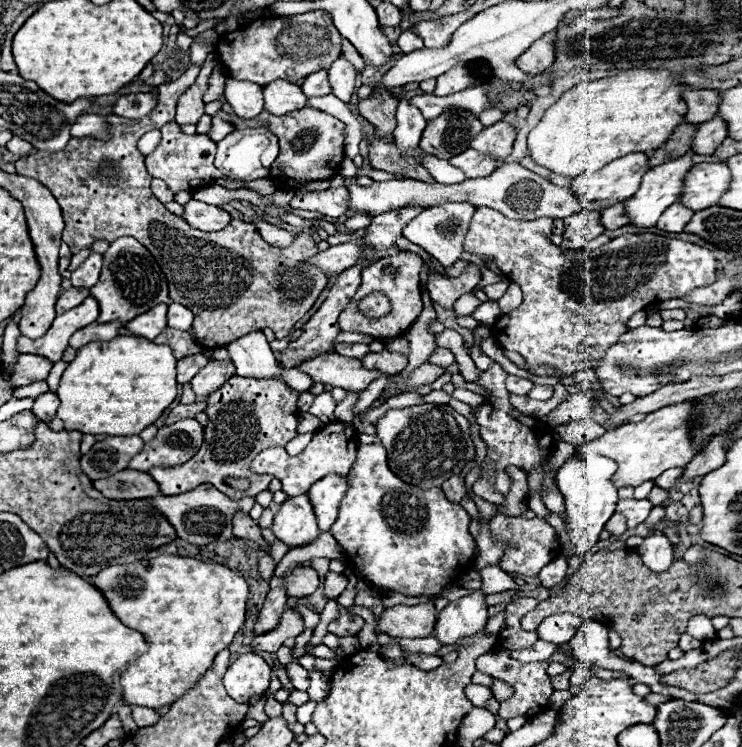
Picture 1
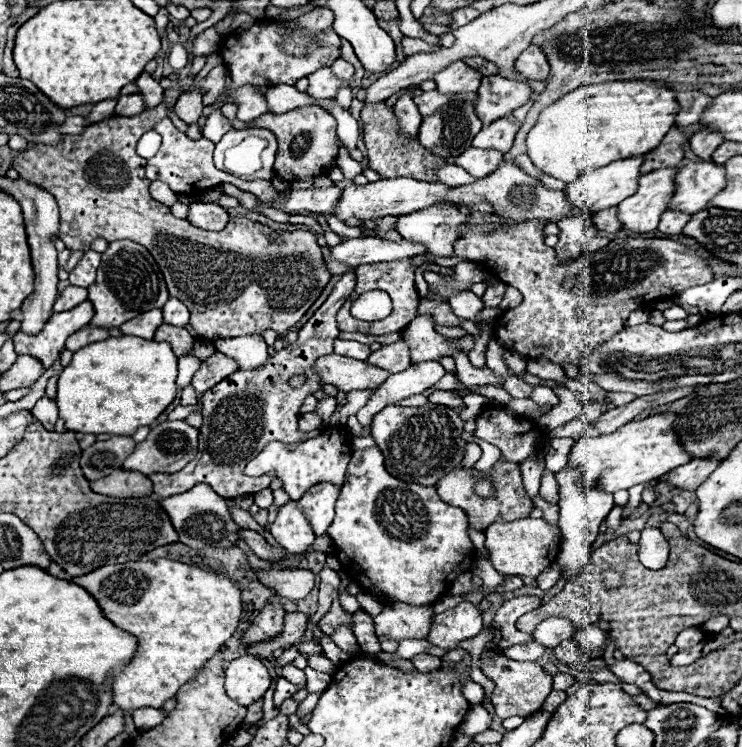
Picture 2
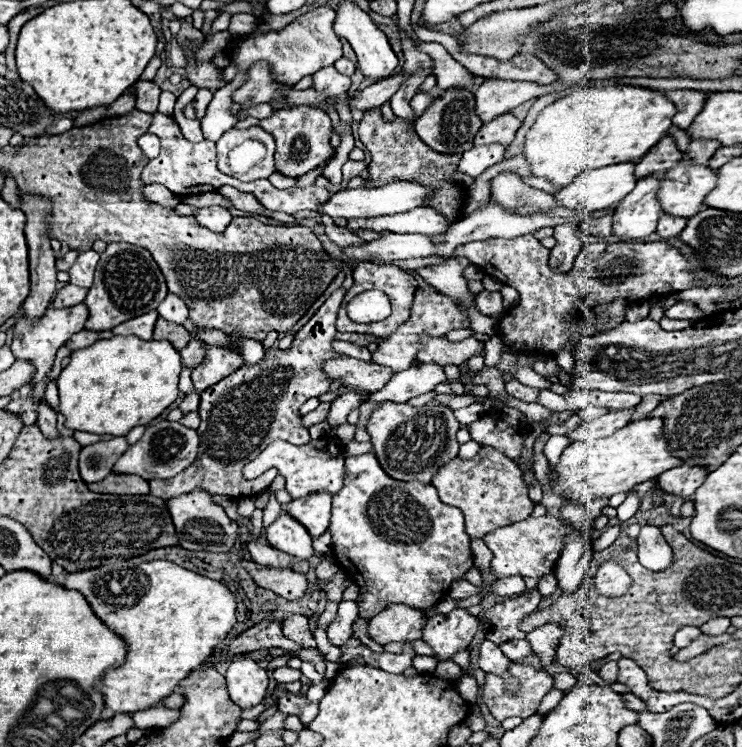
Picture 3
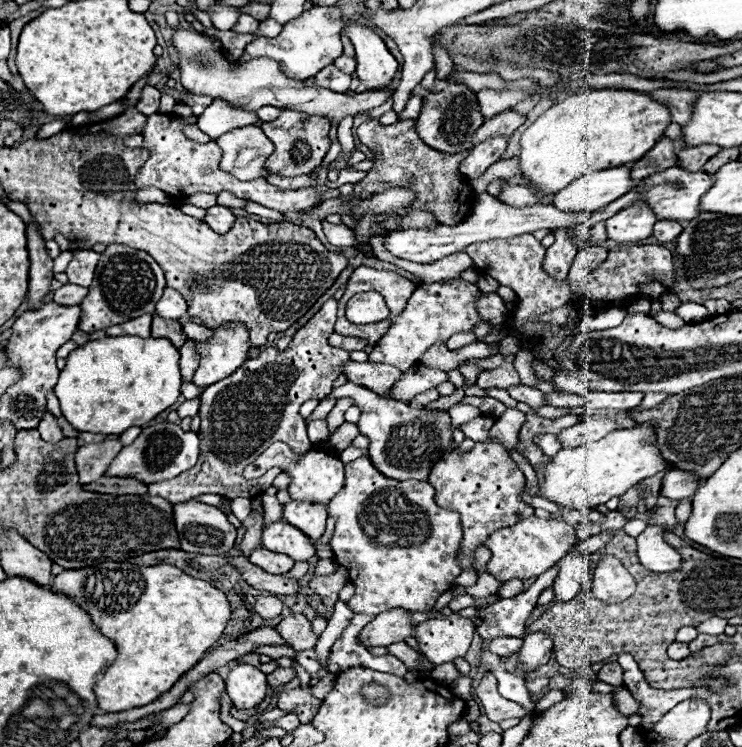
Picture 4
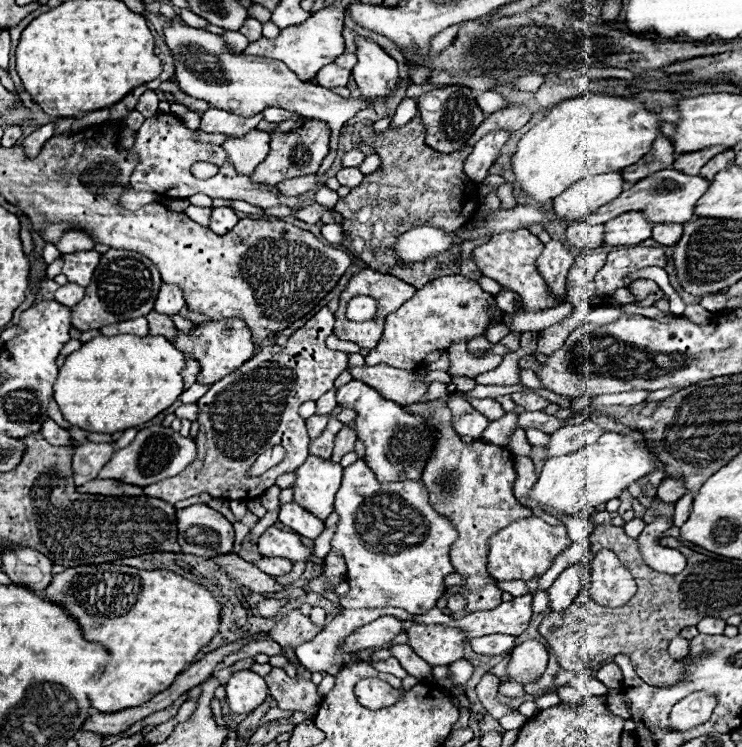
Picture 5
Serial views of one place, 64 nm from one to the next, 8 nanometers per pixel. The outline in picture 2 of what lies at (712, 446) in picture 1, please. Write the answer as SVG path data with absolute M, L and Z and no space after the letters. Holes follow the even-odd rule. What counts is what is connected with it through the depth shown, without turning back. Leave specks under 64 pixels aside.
M702 458L702 460L692 460L686 466L680 466L676 470L670 472L668 476L668 484L676 486L676 488L684 488L684 490L694 490L700 486L702 480L706 480L706 476L720 464L718 458Z

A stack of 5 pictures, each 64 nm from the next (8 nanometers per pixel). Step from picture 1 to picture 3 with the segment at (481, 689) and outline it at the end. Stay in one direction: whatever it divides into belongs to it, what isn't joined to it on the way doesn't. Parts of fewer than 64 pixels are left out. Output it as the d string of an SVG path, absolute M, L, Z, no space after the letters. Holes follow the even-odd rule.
M464 674L460 680L458 680L458 686L456 686L456 690L458 690L458 694L464 698L464 700L468 700L470 704L476 704L478 702L478 684L476 684L476 680L472 678L472 676L468 676L468 674Z

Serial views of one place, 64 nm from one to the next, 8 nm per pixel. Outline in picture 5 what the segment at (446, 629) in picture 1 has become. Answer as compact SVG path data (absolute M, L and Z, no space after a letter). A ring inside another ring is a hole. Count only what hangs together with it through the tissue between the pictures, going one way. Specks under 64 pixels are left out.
M414 624L408 628L410 646L430 666L448 666L464 656L466 636L460 628Z

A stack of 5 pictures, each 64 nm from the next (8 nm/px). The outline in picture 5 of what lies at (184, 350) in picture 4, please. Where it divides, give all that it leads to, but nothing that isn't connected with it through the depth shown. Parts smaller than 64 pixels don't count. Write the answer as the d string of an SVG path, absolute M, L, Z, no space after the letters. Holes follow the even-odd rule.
M186 358L186 368L182 370L182 378L184 378L184 388L192 386L196 382L196 376L200 372L200 364L194 358Z

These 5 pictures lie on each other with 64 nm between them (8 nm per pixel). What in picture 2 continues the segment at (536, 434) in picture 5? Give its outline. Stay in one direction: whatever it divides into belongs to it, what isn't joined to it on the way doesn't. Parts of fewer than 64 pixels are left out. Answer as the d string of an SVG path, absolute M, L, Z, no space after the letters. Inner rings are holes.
M552 438L546 446L546 454L544 454L544 460L546 460L546 468L550 472L560 472L566 462L568 462L568 454L574 446L574 440L572 438Z

